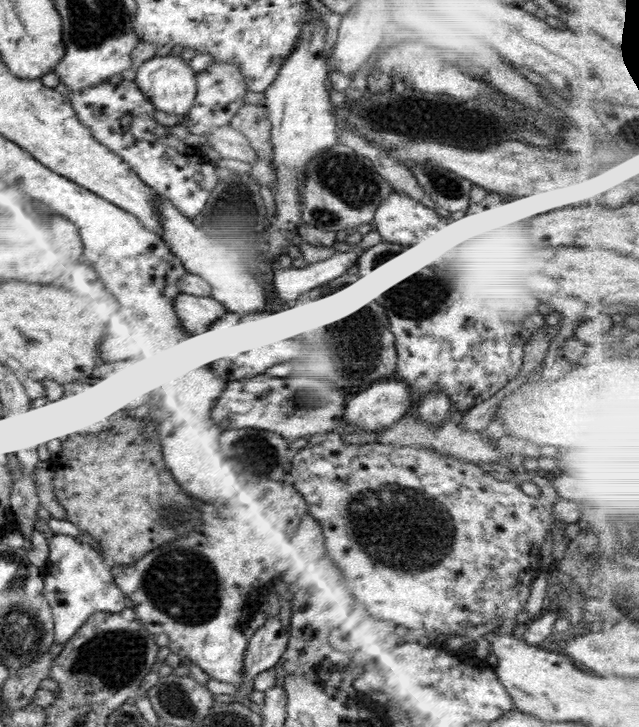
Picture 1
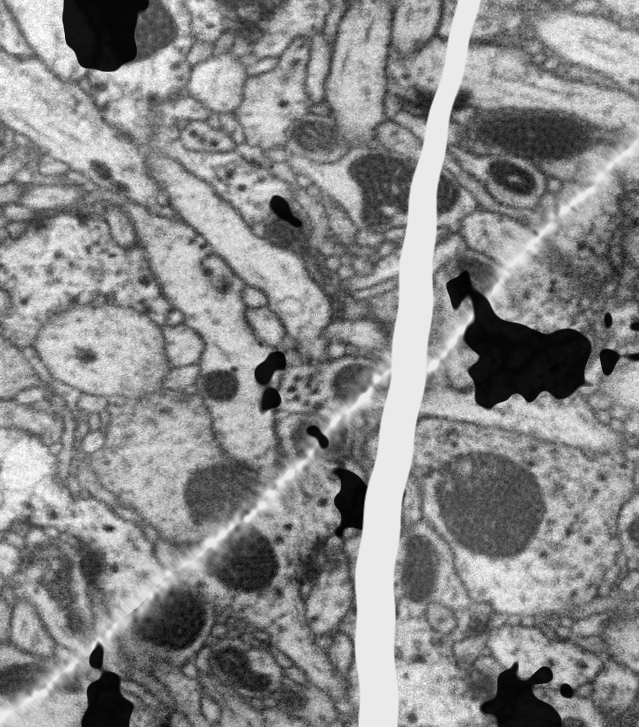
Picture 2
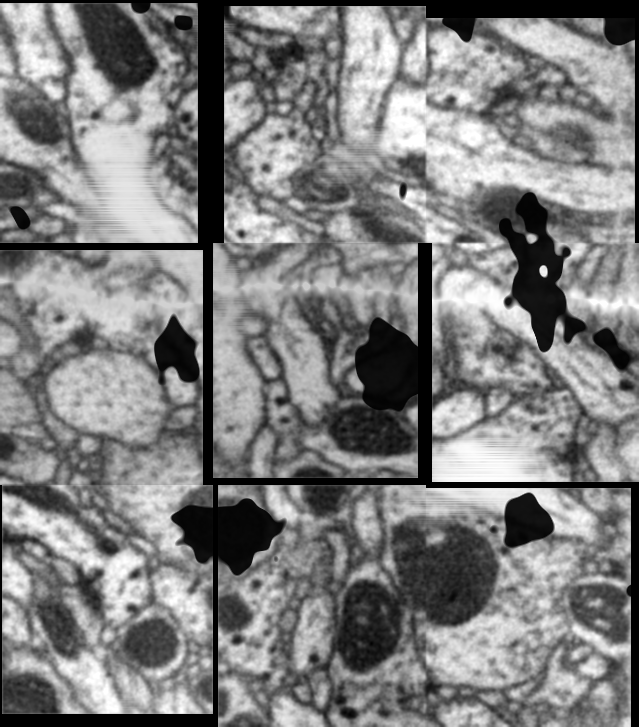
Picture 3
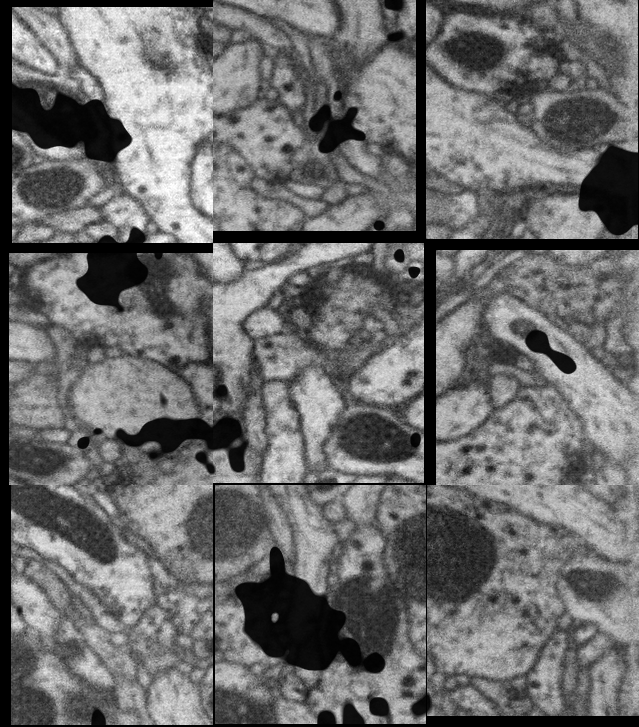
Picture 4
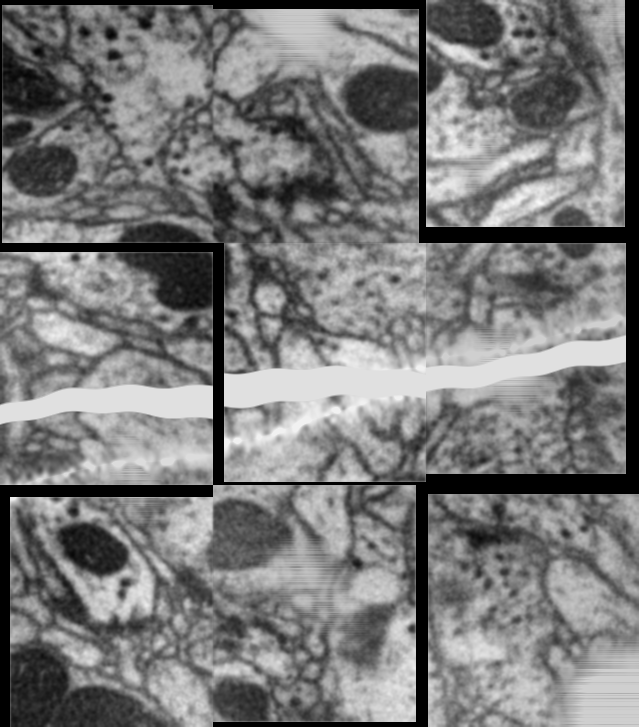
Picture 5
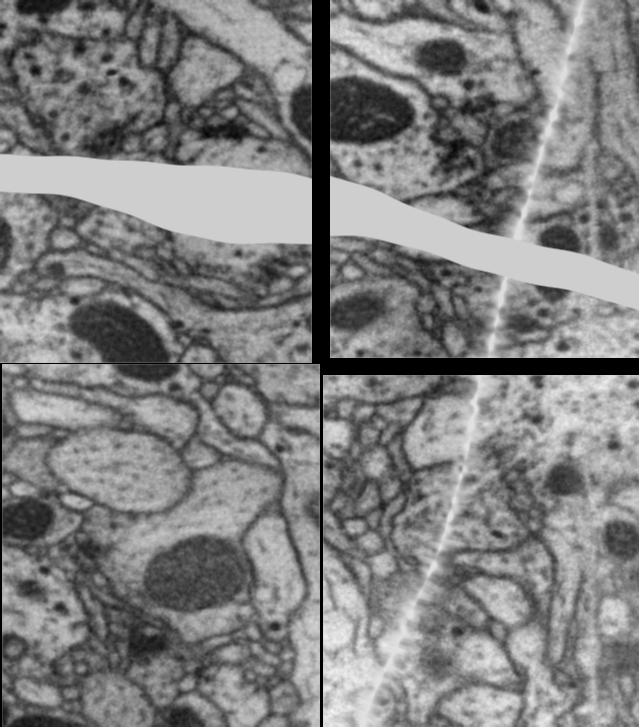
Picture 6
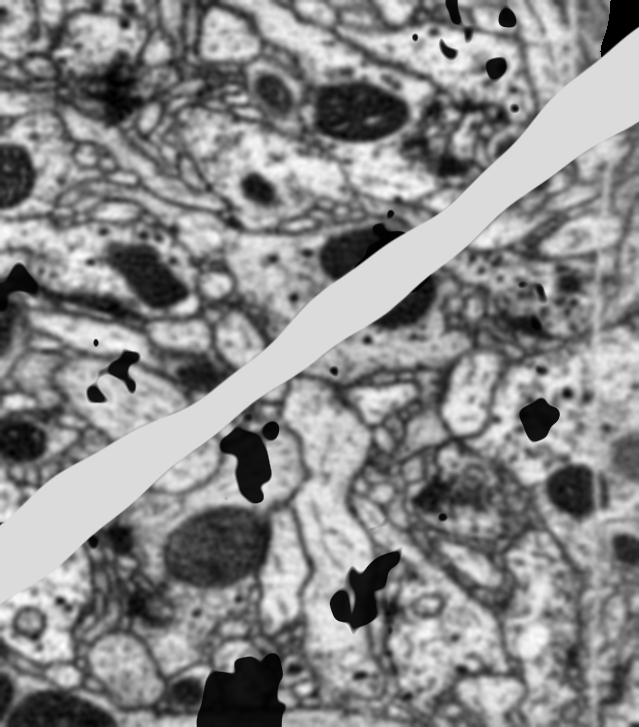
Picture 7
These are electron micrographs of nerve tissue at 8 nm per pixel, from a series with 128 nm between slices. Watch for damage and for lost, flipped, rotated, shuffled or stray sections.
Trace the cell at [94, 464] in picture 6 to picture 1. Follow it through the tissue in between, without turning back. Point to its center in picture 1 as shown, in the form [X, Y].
[41, 333]

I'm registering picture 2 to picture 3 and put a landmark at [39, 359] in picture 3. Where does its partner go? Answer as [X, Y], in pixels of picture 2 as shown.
[53, 324]

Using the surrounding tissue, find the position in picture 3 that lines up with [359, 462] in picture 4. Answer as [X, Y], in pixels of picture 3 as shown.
[362, 457]

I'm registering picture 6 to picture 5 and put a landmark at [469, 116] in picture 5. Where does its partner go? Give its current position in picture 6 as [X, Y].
[444, 151]

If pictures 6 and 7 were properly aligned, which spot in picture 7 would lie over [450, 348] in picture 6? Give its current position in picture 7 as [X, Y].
[469, 343]

